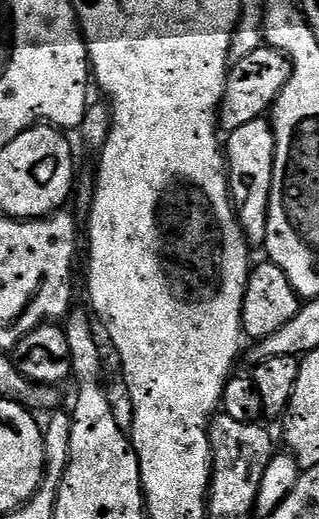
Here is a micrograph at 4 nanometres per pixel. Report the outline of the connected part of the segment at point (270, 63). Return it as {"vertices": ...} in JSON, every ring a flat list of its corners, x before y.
{"vertices":[[269,46,252,50,248,58,234,60,226,76,226,96,220,109,221,127,227,133,232,133,240,126,248,126,248,122,263,119,273,109,284,86,288,86,288,78,292,78,293,73,290,58]]}

